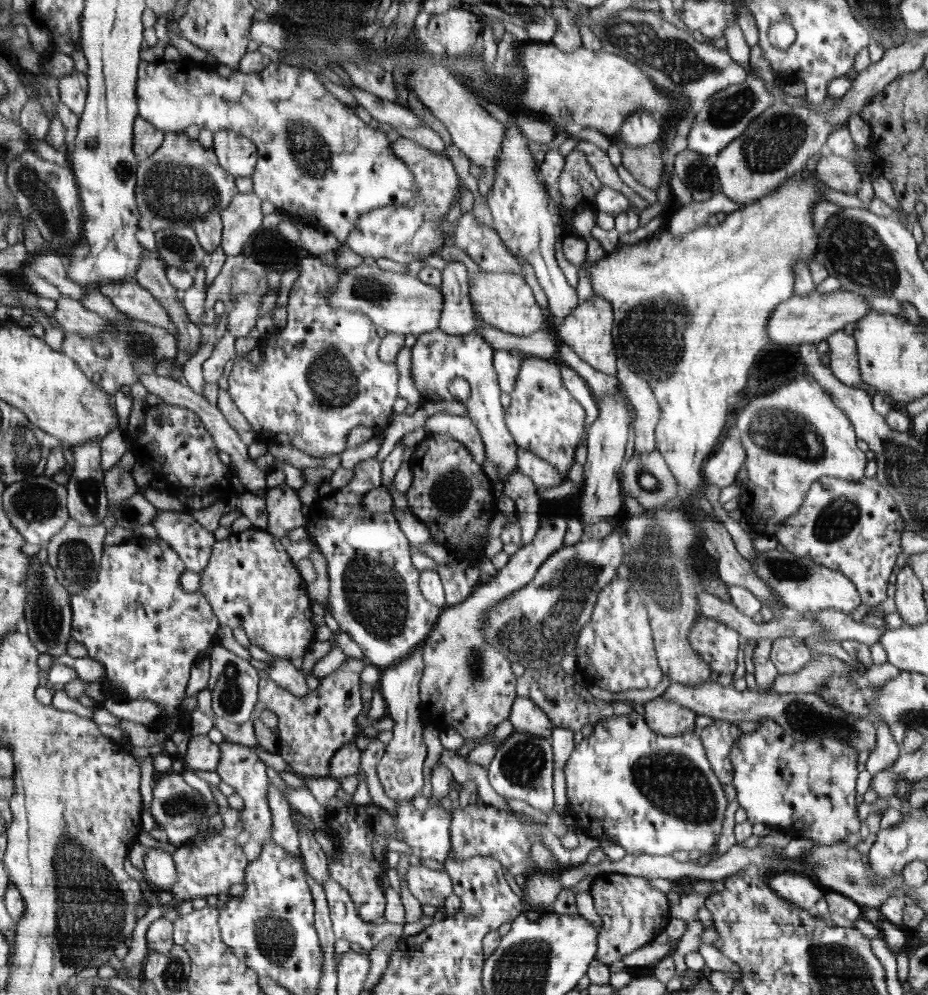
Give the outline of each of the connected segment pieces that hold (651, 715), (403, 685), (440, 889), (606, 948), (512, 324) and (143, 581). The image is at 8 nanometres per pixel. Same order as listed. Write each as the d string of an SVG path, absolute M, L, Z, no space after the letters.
M661 696L646 702L644 714L646 724L664 736L680 736L698 731L695 720L697 713L676 702L667 702Z
M418 644L418 647L414 648L414 651L406 655L404 659L382 669L377 686L386 701L386 716L394 721L394 727L391 730L392 739L386 745L386 752L378 763L377 775L386 796L395 800L396 803L411 802L424 786L422 764L426 760L426 744L422 740L423 722L420 722L418 718L420 716L418 708L421 707L420 700L418 700L418 682L421 682L425 670L423 645Z
M424 865L408 866L407 872L402 875L398 868L395 868L398 876L403 876L410 892L419 900L420 904L428 904L439 909L444 906L444 900L454 890L452 878L446 870L432 870Z
M605 873L596 876L588 891L593 896L594 908L602 920L597 950L597 960L602 964L620 962L626 954L632 954L634 950L654 941L666 930L671 920L670 904L666 894L650 886L648 878Z
M484 272L467 276L472 310L480 315L480 320L498 330L516 336L528 336L538 331L544 324L542 307L536 304L531 286L516 272Z
M156 538L156 540L148 539L148 542L145 542L145 539L141 542L134 542L131 540L121 543L120 545L104 547L97 580L94 584L89 584L89 586L82 588L82 590L72 595L70 598L73 615L71 621L71 636L76 639L76 642L80 642L80 644L86 647L88 657L101 662L107 674L105 677L107 686L116 685L118 682L122 690L126 691L125 696L127 700L145 699L158 703L158 705L164 707L164 712L162 712L160 720L154 722L152 727L160 732L161 735L164 735L166 726L172 721L172 717L174 717L173 714L178 711L180 703L186 698L185 689L187 688L188 680L190 680L190 670L192 670L192 666L194 666L196 656L200 656L204 650L210 650L210 648L219 644L218 628L220 628L220 624L218 624L218 620L216 620L216 616L214 616L215 613L212 612L212 603L208 598L204 598L204 594L200 591L185 594L184 590L181 588L179 579L185 570L184 562L178 557L176 550L174 550L172 546L168 546L168 542L164 542L164 540L160 542L158 538Z

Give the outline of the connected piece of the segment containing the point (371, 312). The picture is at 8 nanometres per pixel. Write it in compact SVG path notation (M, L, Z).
M374 261L372 265L363 263L341 272L341 282L326 293L326 298L332 308L365 313L380 328L404 336L420 336L440 328L442 307L445 306L441 288L426 284L420 277L410 273L382 269L378 261Z

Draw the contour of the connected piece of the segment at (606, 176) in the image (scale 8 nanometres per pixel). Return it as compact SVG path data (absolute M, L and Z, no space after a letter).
M587 141L580 142L575 149L585 154L589 164L593 167L594 172L604 186L622 192L623 195L629 197L629 200L637 207L637 211L648 208L648 202L643 200L639 194L628 187L618 176L618 172L616 172L617 167L611 165L607 152L600 150L598 146Z

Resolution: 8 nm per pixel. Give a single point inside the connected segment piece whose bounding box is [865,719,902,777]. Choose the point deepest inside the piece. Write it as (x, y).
(887, 750)

